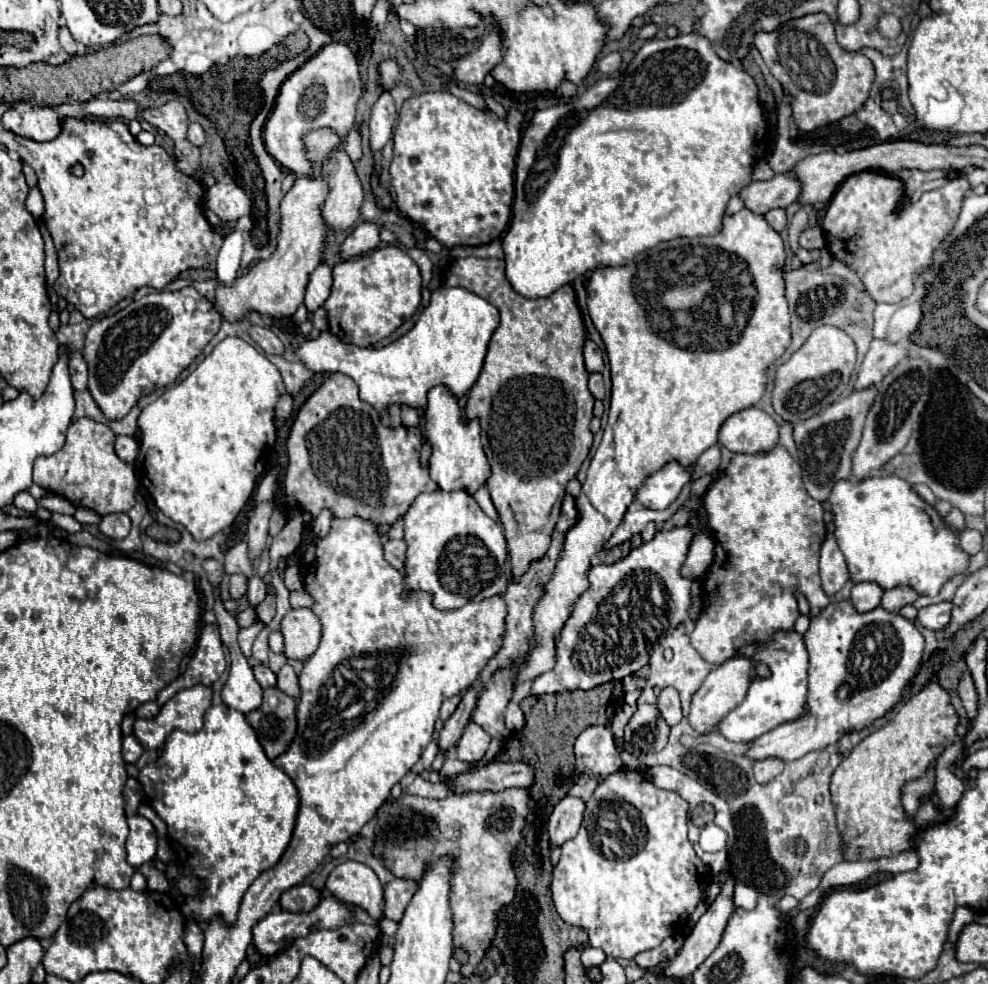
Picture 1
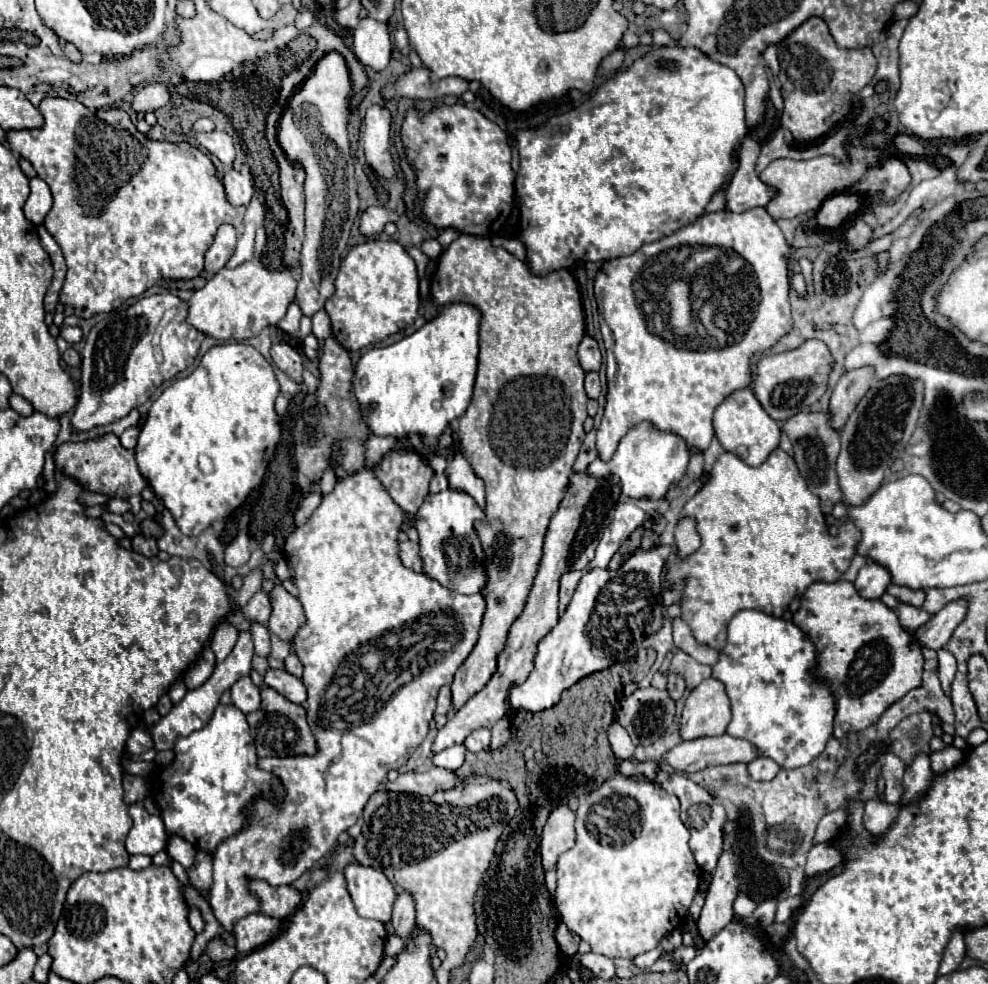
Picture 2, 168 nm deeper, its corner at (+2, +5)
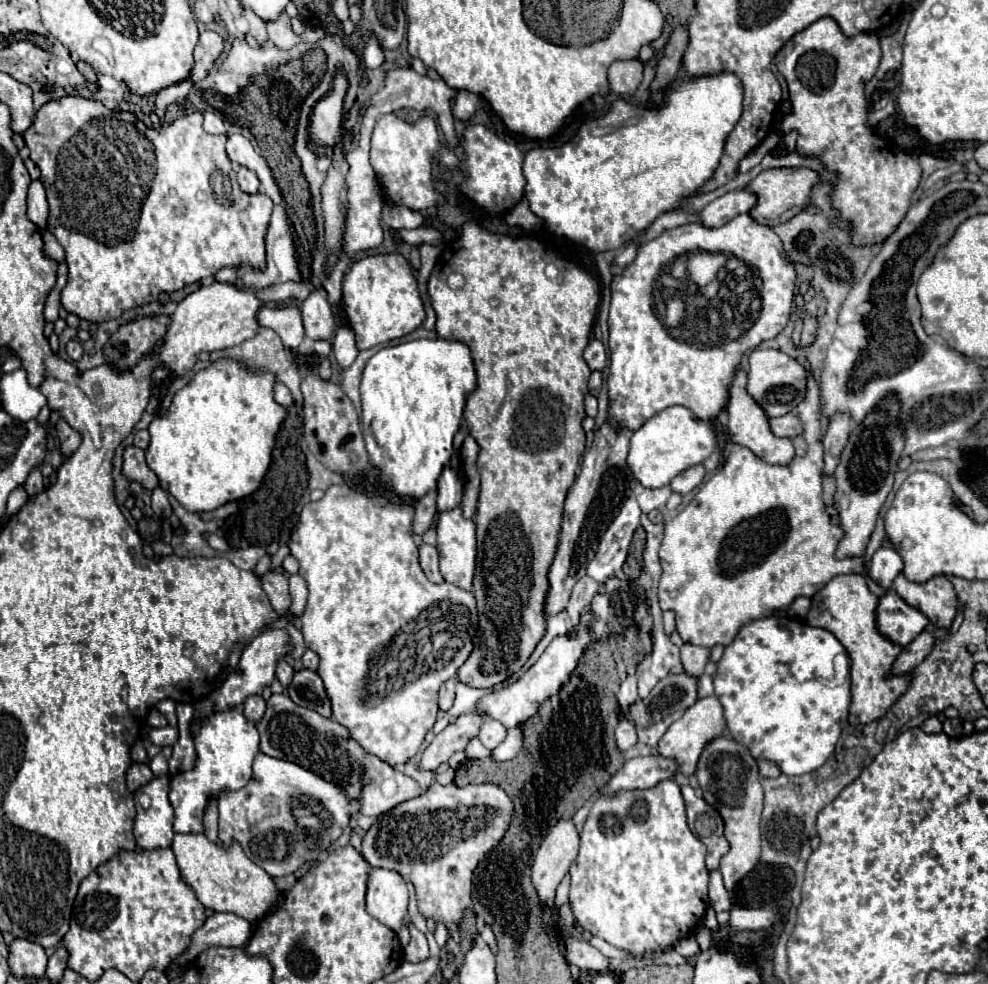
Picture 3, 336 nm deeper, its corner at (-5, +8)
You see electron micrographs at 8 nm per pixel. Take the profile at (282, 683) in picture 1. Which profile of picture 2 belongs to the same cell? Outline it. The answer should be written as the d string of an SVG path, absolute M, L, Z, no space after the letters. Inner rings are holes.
M290 654L290 656L284 660L284 664L286 664L286 672L294 674L296 678L302 678L304 666L302 666L302 662L300 662L300 658L298 658L296 654Z

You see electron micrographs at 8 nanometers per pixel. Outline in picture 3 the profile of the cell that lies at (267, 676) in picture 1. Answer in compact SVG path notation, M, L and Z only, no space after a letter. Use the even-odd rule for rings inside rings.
M301 669L293 673L291 683L287 685L287 695L293 703L313 709L323 717L331 717L331 703L323 689L323 681L315 671Z

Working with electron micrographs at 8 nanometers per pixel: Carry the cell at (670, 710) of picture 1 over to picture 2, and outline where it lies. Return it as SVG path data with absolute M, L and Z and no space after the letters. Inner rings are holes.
M670 672L670 674L668 674L668 692L672 694L672 698L674 698L674 700L682 698L684 690L686 690L686 682L684 682L684 678L682 678L680 674Z

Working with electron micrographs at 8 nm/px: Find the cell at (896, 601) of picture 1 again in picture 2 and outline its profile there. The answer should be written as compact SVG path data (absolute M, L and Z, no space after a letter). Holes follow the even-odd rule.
M890 584L888 590L896 600L904 602L904 604L910 604L910 606L916 606L920 608L926 600L926 592L924 590L912 590L912 588L906 588L906 586L896 586L896 584Z

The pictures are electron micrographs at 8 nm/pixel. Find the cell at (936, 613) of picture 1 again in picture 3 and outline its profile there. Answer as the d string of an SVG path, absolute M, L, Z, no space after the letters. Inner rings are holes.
M887 591L879 599L877 625L885 637L907 645L929 625L929 619L919 609L907 605L895 591Z

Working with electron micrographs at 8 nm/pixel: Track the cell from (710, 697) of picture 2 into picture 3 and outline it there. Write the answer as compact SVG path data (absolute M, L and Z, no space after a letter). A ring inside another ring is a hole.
M715 695L697 699L695 705L691 705L685 715L675 721L667 733L661 737L661 741L657 743L659 747L659 755L663 757L673 757L681 763L681 773L689 775L695 771L697 767L697 759L703 753L703 747L707 747L707 743L711 743L711 739L719 739L719 735L725 735L727 731L727 723L725 723L725 715L723 715L723 705Z

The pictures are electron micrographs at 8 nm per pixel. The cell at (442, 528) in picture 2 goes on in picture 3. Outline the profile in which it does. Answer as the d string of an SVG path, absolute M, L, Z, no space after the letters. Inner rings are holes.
M457 505L455 509L439 513L435 529L437 529L439 569L441 569L443 579L449 581L449 583L459 585L461 589L471 591L473 575L475 575L475 555L477 555L477 551L475 551L477 537L475 537L475 523L473 523L473 519L465 519L461 505Z

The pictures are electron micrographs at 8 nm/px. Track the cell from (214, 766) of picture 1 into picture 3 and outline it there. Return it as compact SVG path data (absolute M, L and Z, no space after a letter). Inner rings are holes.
M227 709L213 713L201 723L199 731L193 735L195 745L195 767L171 777L169 801L175 809L175 833L203 833L203 811L211 801L211 795L219 797L221 791L239 791L247 785L253 775L253 759L259 753L259 731L243 713Z

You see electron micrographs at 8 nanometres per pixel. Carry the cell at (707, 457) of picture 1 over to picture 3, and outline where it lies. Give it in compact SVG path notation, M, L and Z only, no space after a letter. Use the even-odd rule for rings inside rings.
M695 465L695 467L689 467L687 471L679 473L673 481L671 481L671 491L679 493L679 495L685 495L689 491L693 491L705 477L705 467L703 465Z

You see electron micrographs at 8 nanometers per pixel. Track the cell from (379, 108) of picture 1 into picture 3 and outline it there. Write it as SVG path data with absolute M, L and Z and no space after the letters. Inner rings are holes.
M389 113L377 121L371 135L371 165L377 177L383 181L389 201L397 205L405 205L413 211L421 211L443 201L445 185L441 181L431 179L431 159L435 157L437 151L443 165L457 167L457 157L441 149L437 137L437 125L431 117L423 117L419 119L419 123L409 125L397 119L393 113Z

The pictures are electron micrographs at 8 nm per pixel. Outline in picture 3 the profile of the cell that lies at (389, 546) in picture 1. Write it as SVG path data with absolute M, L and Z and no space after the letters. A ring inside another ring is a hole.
M423 543L419 547L419 565L421 565L423 573L429 577L429 581L443 583L443 577L439 573L439 555L437 555L437 549L433 545Z

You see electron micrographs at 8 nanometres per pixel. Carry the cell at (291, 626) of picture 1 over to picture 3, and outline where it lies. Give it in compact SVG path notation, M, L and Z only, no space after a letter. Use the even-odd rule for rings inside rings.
M265 573L261 577L263 581L263 589L275 609L275 613L279 617L285 617L289 615L289 609L291 609L291 597L289 597L289 583L287 583L287 577L285 575L279 575L279 573Z

